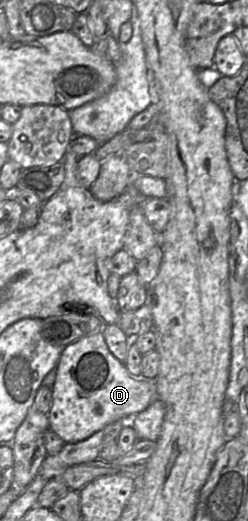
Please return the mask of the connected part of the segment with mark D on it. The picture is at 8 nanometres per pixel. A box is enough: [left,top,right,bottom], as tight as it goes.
[49,330,157,443]

